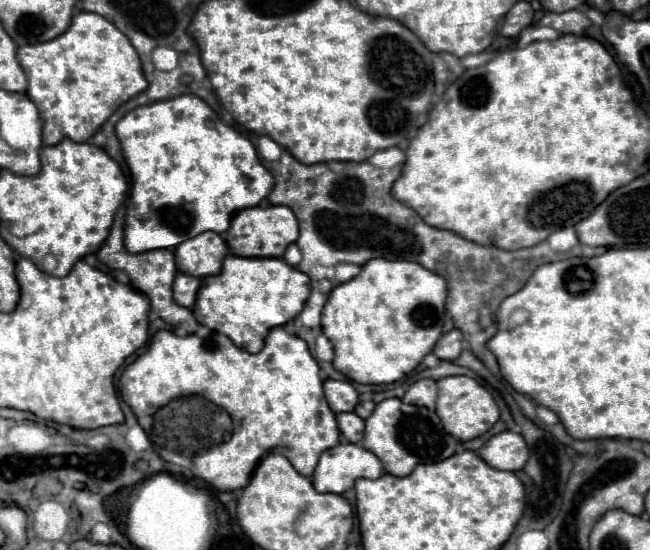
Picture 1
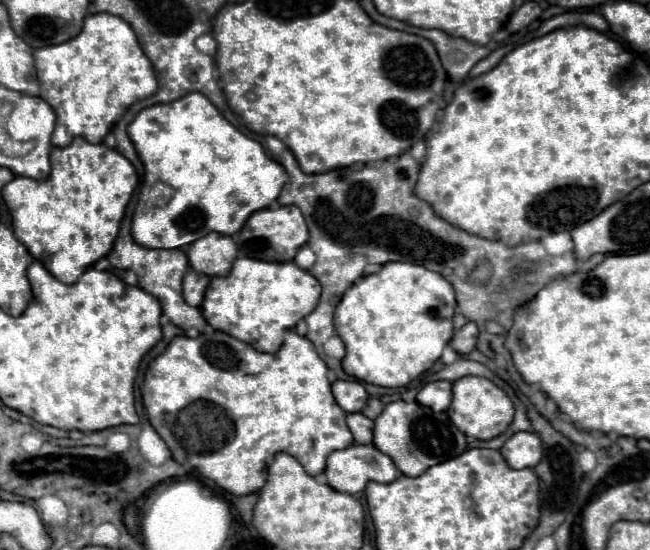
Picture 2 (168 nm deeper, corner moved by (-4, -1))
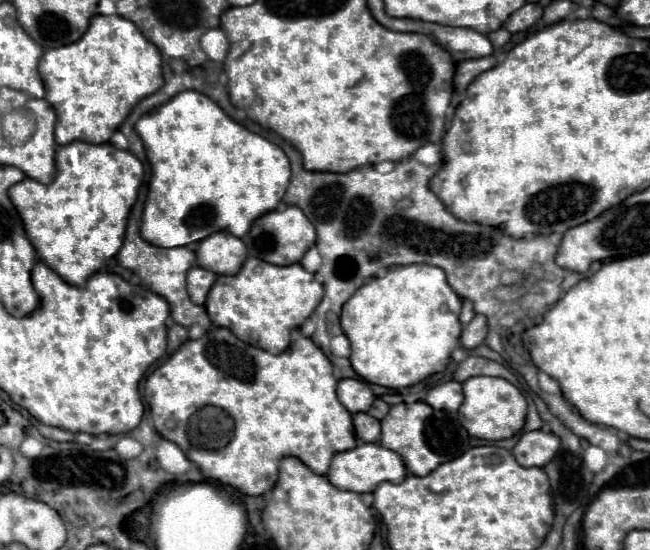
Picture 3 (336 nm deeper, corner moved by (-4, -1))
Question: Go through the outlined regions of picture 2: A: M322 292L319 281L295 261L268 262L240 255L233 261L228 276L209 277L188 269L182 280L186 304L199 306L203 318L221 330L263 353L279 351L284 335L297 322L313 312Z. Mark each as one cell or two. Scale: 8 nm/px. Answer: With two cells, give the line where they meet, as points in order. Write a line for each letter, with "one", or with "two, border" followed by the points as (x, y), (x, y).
A: two, border (210, 277), (205, 291), (201, 304)

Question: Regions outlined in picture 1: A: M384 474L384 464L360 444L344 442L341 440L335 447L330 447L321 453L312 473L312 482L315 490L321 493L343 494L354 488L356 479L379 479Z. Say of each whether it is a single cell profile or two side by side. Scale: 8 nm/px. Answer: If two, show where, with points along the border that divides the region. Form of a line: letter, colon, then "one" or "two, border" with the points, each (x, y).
A: one

